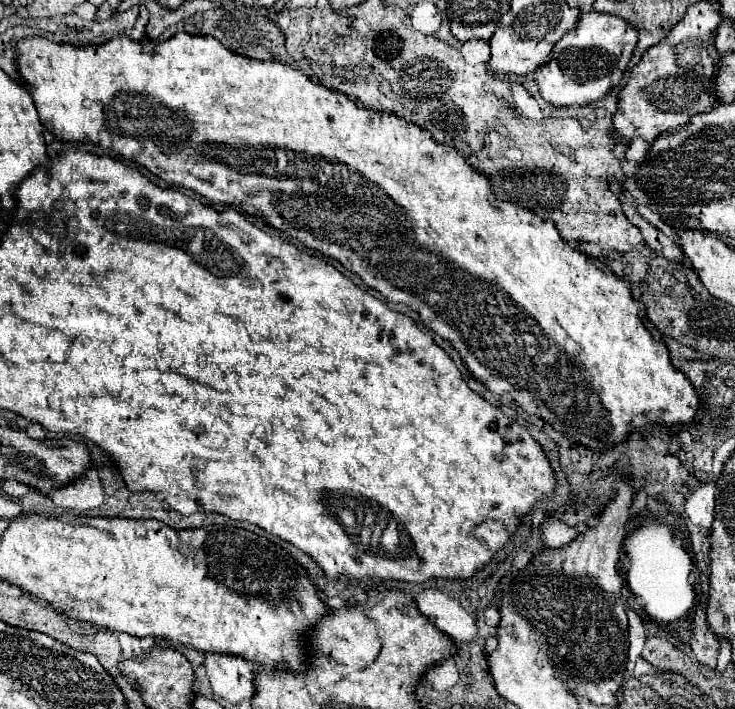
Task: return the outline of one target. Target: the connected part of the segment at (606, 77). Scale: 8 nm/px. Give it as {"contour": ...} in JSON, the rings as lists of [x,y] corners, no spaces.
{"contour":[[[598,11],[582,13],[576,29],[566,33],[562,41],[556,43],[550,61],[534,71],[540,95],[556,107],[588,105],[596,99],[602,99],[620,83],[636,43],[638,31],[626,19]]]}

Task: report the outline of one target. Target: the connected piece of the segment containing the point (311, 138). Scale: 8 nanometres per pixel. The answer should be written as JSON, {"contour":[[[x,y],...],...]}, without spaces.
{"contour":[[[176,33],[176,37],[156,45],[154,41],[140,43],[118,35],[104,45],[85,47],[54,43],[44,37],[32,37],[18,43],[18,53],[18,71],[32,87],[32,99],[36,103],[40,119],[48,119],[42,121],[42,125],[46,125],[56,139],[90,141],[114,149],[122,157],[136,161],[156,177],[176,187],[186,189],[186,185],[234,185],[234,189],[210,189],[210,201],[216,205],[236,205],[246,215],[260,217],[278,231],[288,231],[288,235],[296,237],[304,247],[340,261],[344,269],[356,273],[386,301],[408,305],[420,315],[424,327],[450,341],[450,345],[460,353],[468,371],[492,393],[510,393],[526,413],[542,417],[558,433],[566,435],[574,443],[592,449],[610,449],[618,441],[624,441],[630,431],[646,427],[650,423],[680,427],[696,419],[696,411],[700,409],[696,389],[678,369],[672,367],[668,349],[662,337],[656,333],[658,329],[654,329],[654,325],[650,325],[642,317],[642,305],[632,299],[626,281],[616,277],[612,271],[596,265],[592,257],[566,245],[552,221],[544,221],[530,209],[522,209],[516,203],[496,199],[486,175],[478,173],[476,167],[472,167],[462,155],[456,153],[456,149],[436,143],[430,133],[414,127],[410,121],[394,113],[376,113],[372,109],[358,107],[348,99],[348,95],[330,91],[310,81],[310,77],[306,77],[302,71],[288,65],[276,61],[250,61],[248,57],[230,53],[214,37]]]}

